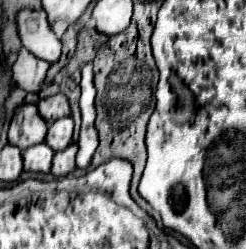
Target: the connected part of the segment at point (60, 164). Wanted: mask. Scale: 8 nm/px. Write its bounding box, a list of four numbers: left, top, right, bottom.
[51,143,77,177]

